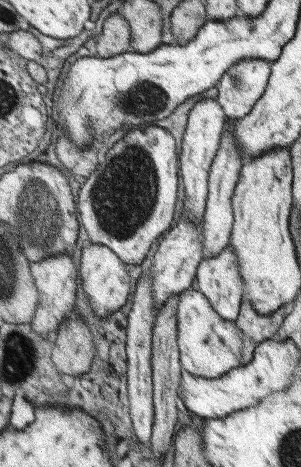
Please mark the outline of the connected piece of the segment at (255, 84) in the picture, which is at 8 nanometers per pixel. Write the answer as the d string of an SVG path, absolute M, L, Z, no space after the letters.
M245 59L231 67L218 84L217 100L229 119L243 118L268 90L272 61Z

